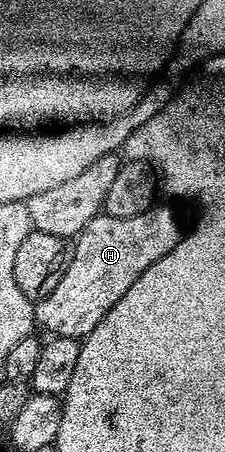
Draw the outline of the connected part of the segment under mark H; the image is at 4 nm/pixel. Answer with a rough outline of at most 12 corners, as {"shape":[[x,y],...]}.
{"shape":[[162,204],[101,212],[74,239],[36,327],[86,338],[180,237]]}

